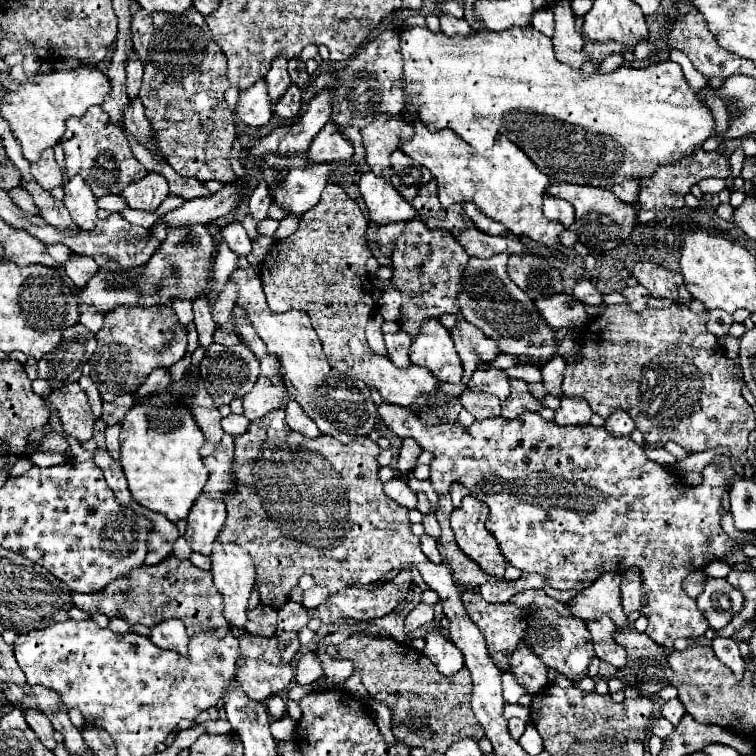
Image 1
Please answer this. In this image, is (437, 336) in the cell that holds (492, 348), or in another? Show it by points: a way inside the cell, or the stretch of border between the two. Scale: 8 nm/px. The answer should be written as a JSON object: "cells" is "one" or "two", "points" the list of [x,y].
{"cells":"two","points":[[439,384],[458,384],[462,380],[463,375],[462,362],[456,351],[454,340],[450,337],[449,330]]}

